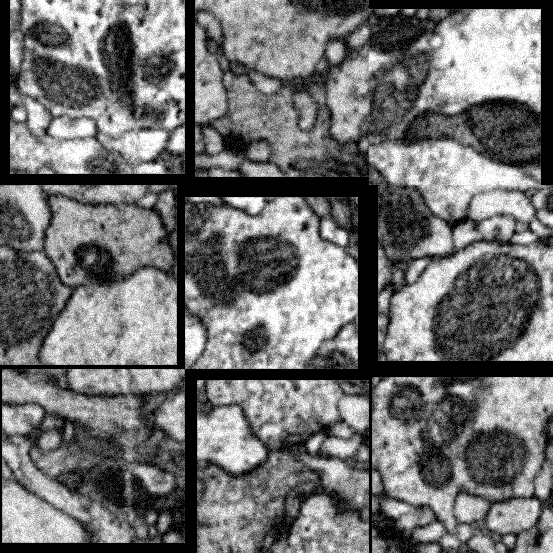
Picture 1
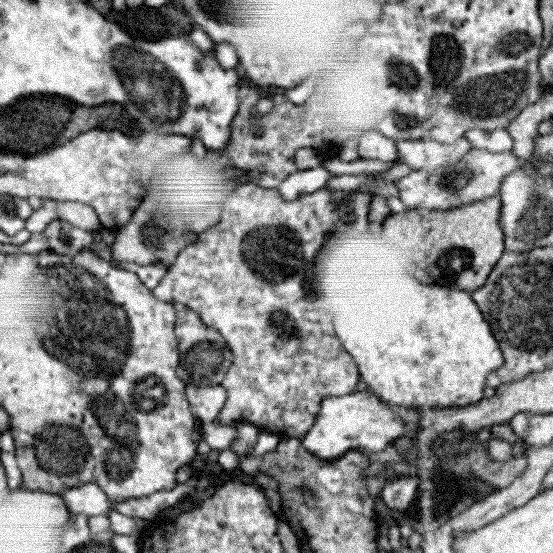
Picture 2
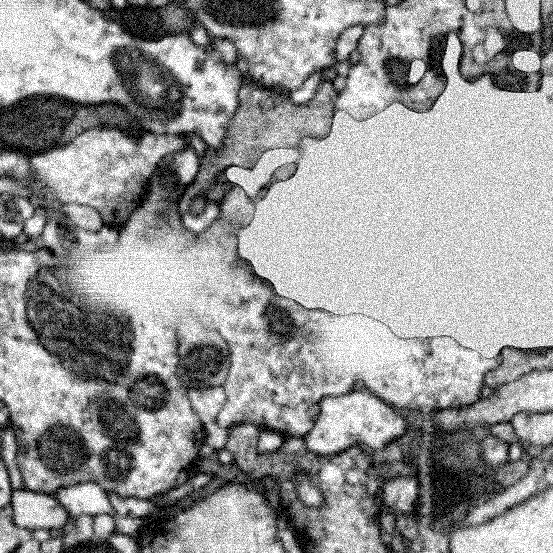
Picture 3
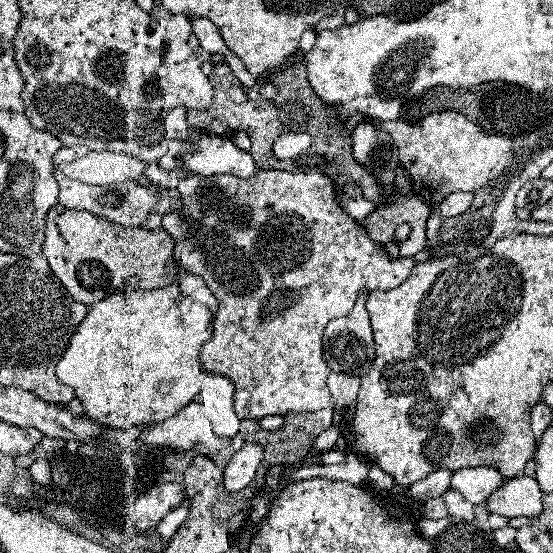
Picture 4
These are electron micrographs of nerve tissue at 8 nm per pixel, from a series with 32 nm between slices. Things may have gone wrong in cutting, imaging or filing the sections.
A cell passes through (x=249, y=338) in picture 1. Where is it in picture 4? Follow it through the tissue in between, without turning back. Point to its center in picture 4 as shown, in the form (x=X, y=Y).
(x=284, y=259)

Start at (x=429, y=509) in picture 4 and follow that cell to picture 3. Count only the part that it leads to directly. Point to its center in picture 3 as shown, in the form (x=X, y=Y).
(x=104, y=524)

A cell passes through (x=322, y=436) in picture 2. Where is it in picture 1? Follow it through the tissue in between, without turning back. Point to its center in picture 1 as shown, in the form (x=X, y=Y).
(x=225, y=437)

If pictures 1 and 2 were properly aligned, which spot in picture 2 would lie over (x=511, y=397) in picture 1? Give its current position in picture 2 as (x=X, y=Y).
(x=44, y=389)

